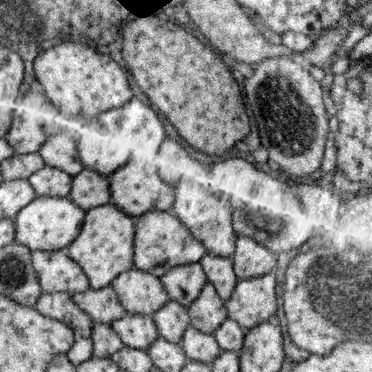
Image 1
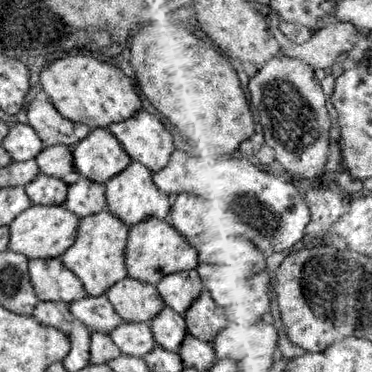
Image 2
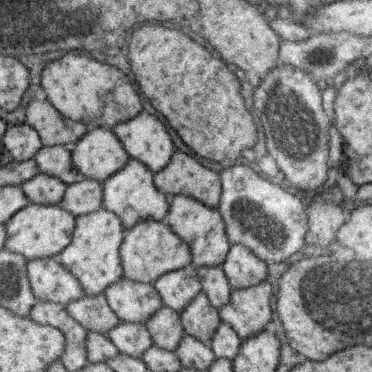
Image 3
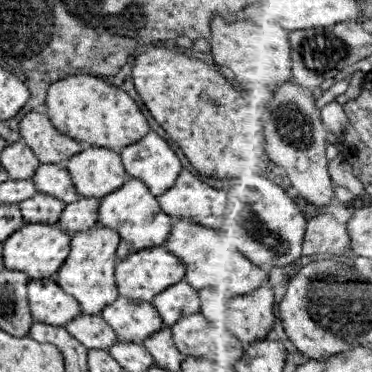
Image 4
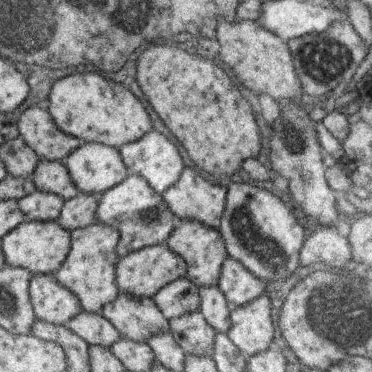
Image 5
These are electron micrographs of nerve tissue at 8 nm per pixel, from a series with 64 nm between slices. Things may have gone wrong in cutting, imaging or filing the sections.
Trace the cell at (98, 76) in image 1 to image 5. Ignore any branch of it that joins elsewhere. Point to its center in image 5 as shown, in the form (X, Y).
(85, 106)

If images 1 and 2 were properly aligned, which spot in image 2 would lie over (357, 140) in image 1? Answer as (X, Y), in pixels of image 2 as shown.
(361, 136)

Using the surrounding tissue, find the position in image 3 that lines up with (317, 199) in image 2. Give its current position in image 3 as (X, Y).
(318, 204)

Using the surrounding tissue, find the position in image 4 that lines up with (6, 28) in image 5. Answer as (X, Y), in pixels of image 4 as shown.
(5, 35)

